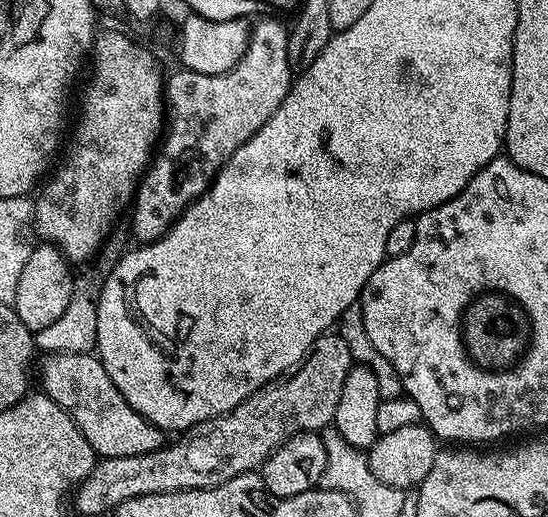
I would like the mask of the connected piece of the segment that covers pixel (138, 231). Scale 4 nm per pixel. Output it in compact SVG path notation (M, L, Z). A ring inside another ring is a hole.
M266 18L263 22L255 21L250 31L250 43L244 56L234 67L223 74L205 74L178 68L174 75L164 82L164 93L168 103L168 125L164 137L157 147L156 153L146 168L132 199L134 219L129 229L135 243L145 244L155 242L170 230L170 225L177 220L178 215L209 187L213 178L218 175L222 165L280 108L284 96L288 96L292 81L292 67L288 64L288 30L274 18Z

